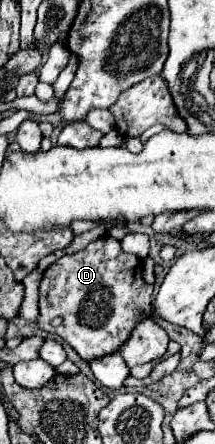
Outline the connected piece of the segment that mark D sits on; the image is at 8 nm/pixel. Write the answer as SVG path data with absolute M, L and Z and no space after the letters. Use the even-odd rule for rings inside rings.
M103 234L95 242L91 242L85 250L79 250L75 254L67 254L53 262L45 272L39 288L39 318L37 326L53 336L59 336L65 344L69 344L83 360L89 362L93 356L101 354L113 354L117 352L117 346L125 342L125 336L131 334L133 322L129 322L129 314L133 310L149 310L153 286L145 284L143 280L143 260L123 252L119 240L115 240L109 234ZM53 316L61 316L59 326L51 326Z

